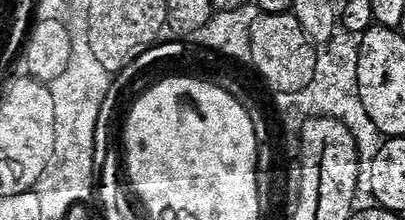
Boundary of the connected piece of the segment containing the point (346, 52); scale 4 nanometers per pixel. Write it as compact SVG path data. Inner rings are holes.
M337 31L328 45L326 56L322 58L321 70L317 79L310 87L308 94L312 96L312 102L319 115L333 117L341 121L354 134L356 149L363 163L371 164L378 156L385 142L384 134L378 130L370 114L366 113L366 106L362 103L358 90L358 58L360 57L360 40L351 33Z

